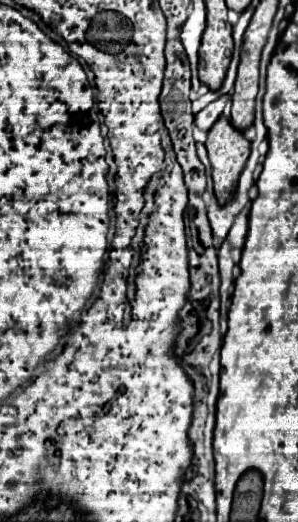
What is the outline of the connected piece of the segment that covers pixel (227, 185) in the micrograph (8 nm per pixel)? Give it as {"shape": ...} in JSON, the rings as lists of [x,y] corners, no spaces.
{"shape":[[[220,117],[208,131],[206,151],[212,163],[214,195],[218,199],[218,205],[224,205],[232,197],[238,185],[238,177],[246,167],[250,143],[244,133],[238,133],[232,127],[228,119]]]}

